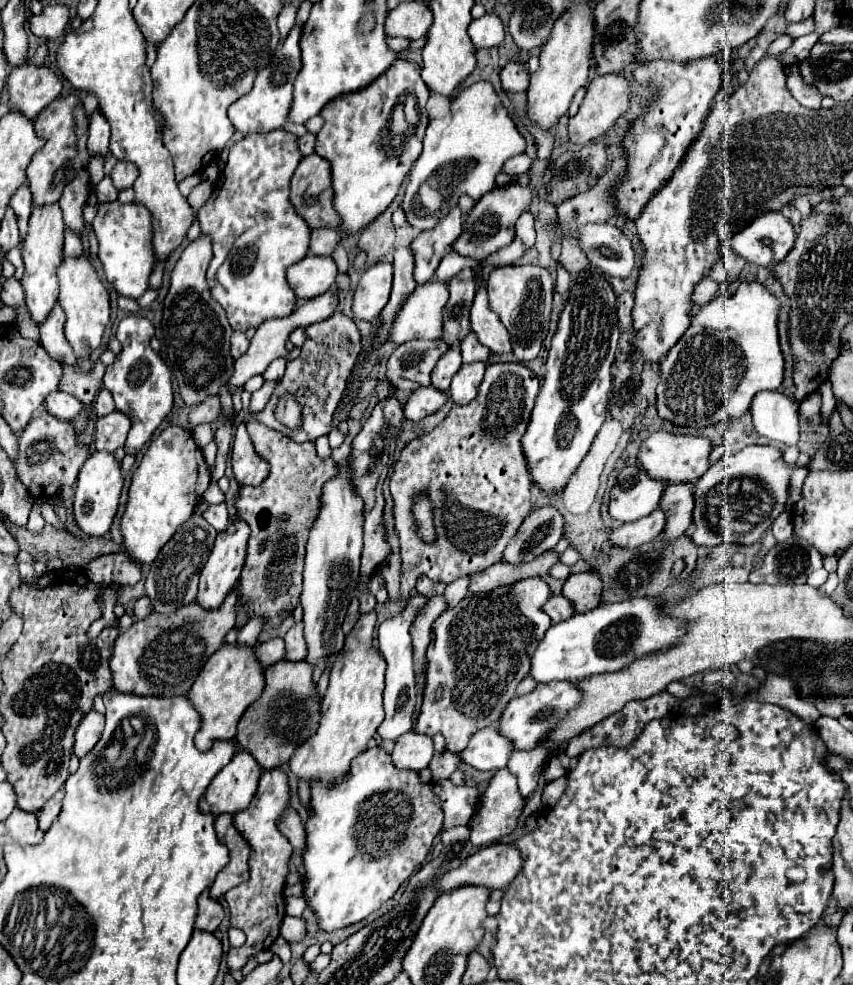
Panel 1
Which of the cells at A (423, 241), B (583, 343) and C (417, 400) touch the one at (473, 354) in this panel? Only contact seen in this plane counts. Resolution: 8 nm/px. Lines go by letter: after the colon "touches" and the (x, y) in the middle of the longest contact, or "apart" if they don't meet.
A: apart
B: apart
C: apart

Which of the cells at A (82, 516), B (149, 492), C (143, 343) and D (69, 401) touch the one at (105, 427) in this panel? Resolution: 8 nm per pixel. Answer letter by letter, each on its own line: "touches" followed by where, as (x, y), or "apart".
A: touches (103, 450)
B: apart
C: touches (129, 421)
D: apart

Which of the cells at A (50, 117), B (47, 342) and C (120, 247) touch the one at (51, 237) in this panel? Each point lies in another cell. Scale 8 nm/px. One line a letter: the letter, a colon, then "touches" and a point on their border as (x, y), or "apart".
A: touches (45, 205)
B: touches (48, 315)
C: apart

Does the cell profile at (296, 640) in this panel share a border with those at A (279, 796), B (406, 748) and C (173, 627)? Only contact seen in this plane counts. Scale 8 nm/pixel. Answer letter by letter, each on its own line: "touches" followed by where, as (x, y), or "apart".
A: apart
B: apart
C: apart

